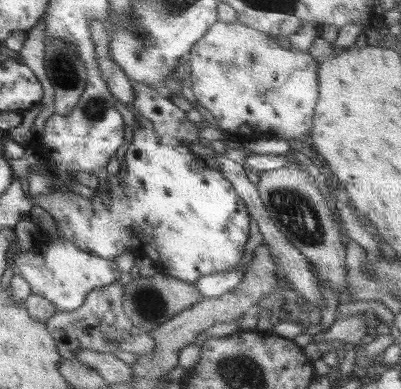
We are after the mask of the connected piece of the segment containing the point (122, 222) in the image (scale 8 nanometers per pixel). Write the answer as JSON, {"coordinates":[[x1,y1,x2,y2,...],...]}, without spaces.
{"coordinates":[[130,80,130,82,132,84,132,92,134,92,134,99,132,99,134,113,137,112,137,114,133,114,133,116,134,119,136,119,138,127,133,130,132,142,130,142,128,150,126,150,126,155,124,156,125,167,124,170,122,170,123,177,109,176,108,181,110,185,106,188,106,192,96,194,93,198,84,198,73,192,66,192,66,194,54,192,52,195,36,195,33,197,34,204,42,206,44,210,51,213,57,229,62,236,66,237,66,239,74,243,77,247,80,247,80,249,85,250,85,252,94,253,99,257,115,259,118,255,122,254,122,252,131,251,136,259,144,257,150,258,163,274,176,277,192,284,194,284,198,278,208,274,229,272,242,260,244,256,244,246,246,246,248,234,250,234,250,214,242,197,240,197,236,189,230,184,230,181,228,181,220,171,208,167,200,156,192,152,192,142,196,142,198,137,198,125,188,120,187,114,180,110,180,108,177,108,177,106,170,101,170,98,166,97,165,93,158,92,158,90,152,89,152,87,148,87,148,85,144,83,138,83,132,80]]}

